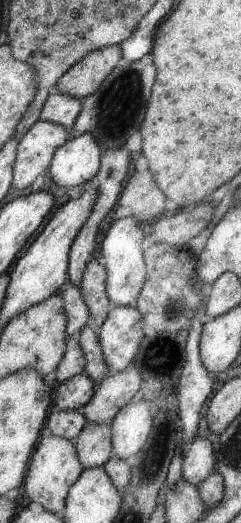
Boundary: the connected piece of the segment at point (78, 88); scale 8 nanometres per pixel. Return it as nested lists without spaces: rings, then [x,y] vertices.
[[[120,44],[96,48],[87,53],[78,63],[70,68],[56,83],[54,90],[70,97],[85,99],[96,93],[100,84],[114,71],[120,61]]]

